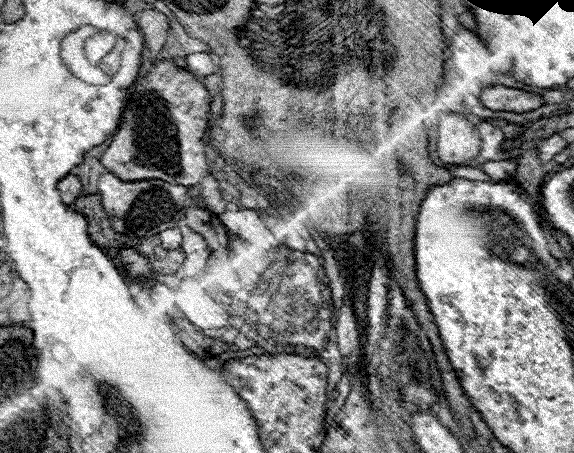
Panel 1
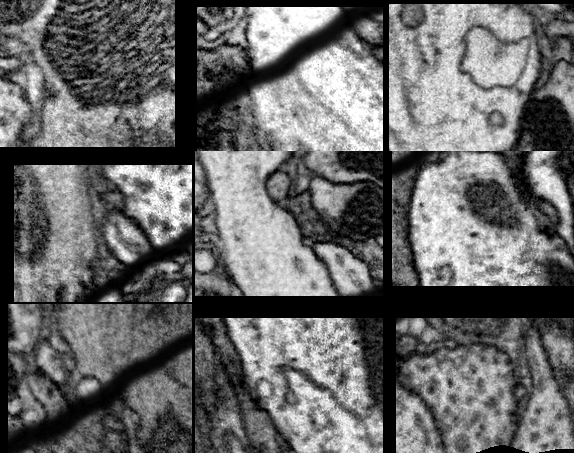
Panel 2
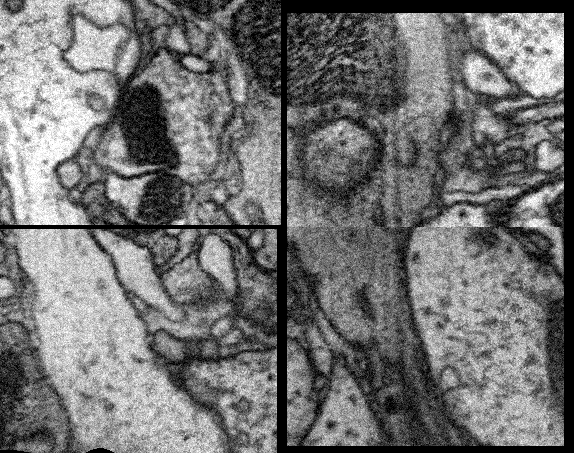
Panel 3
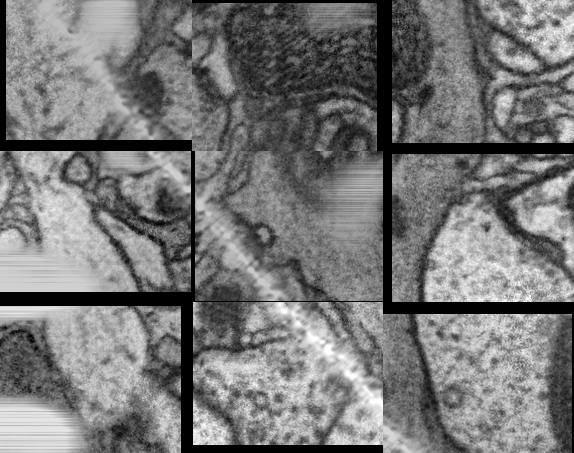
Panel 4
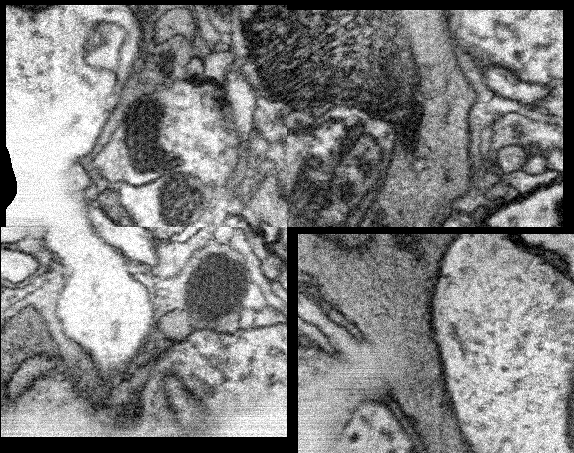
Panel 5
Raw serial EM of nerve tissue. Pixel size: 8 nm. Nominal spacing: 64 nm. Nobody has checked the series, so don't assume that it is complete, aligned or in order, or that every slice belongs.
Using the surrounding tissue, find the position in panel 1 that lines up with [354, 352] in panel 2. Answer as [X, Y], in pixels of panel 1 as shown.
[555, 342]

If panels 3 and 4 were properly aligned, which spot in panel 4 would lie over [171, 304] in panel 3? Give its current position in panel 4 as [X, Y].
[175, 311]

